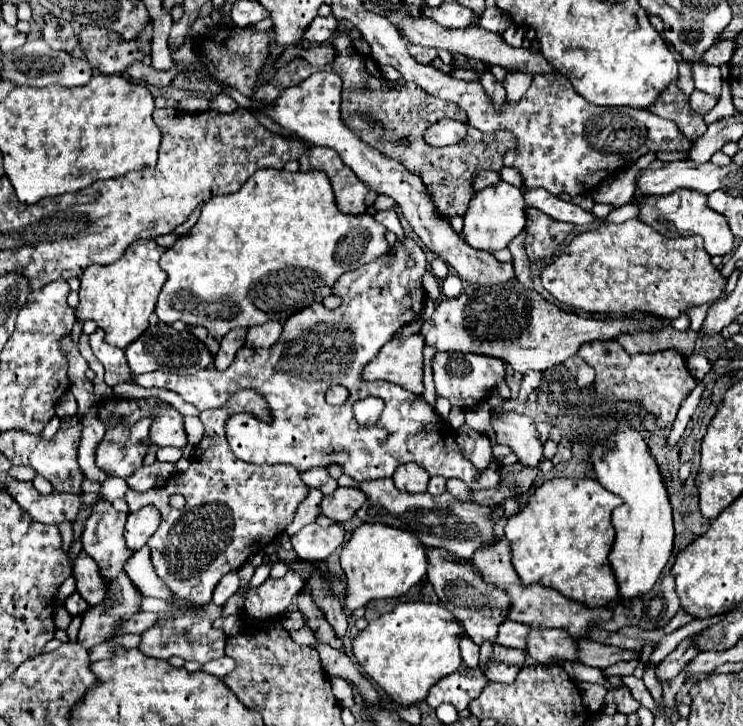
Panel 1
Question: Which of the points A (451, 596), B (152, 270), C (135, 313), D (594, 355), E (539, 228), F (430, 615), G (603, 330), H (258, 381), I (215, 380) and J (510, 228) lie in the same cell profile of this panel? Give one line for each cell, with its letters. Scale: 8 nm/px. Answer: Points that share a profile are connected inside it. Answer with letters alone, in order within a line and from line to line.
A
B C
D
E
F
G
H I
J

